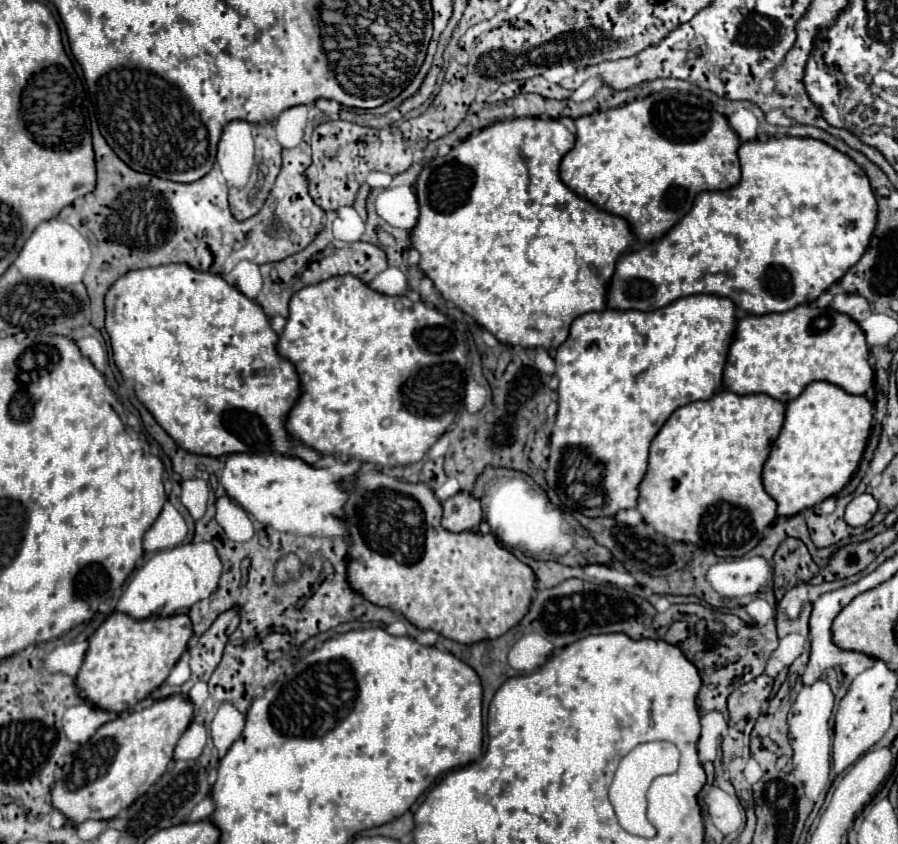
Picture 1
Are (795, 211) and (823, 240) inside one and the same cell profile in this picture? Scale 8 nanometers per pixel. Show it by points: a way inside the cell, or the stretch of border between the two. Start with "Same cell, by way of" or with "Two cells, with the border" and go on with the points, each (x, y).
Same cell, by way of (807, 227)

